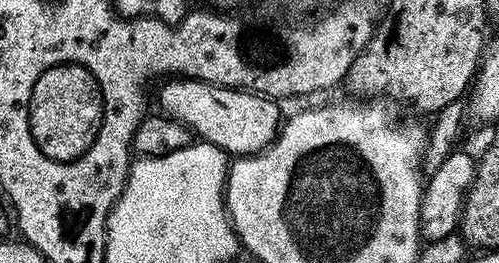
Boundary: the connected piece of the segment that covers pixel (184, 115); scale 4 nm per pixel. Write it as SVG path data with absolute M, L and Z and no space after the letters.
M168 79L161 85L164 85L160 89L160 105L164 108L161 110L175 121L182 122L199 140L208 141L229 155L246 157L249 153L261 153L282 128L282 116L276 106L279 104L262 93L248 93L245 89L231 89L191 79Z

